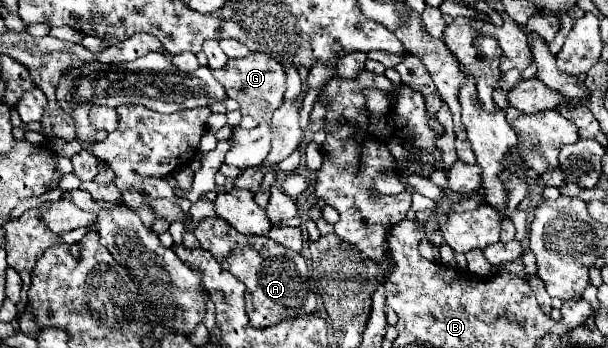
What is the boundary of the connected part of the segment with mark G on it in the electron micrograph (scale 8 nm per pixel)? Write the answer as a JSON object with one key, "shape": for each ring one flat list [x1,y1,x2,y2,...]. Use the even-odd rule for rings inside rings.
{"shape":[[251,53,243,59,229,59,227,65,219,71,213,71,213,77,227,89,227,95,241,105,243,115,251,115,257,121,271,119,273,111,283,103,285,93,285,71,277,61,271,61,267,55]]}

